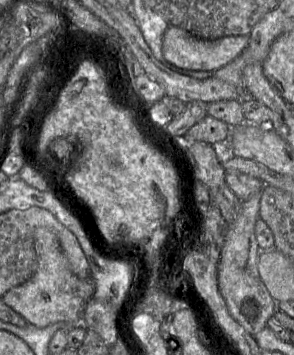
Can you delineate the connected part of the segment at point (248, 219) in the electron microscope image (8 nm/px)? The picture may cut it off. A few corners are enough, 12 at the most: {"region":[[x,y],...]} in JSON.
{"region":[[261,191],[240,203],[217,266],[230,315],[252,335],[278,303],[258,272]]}

